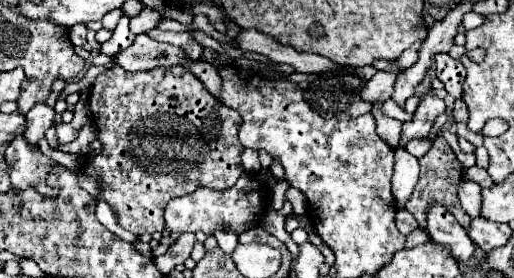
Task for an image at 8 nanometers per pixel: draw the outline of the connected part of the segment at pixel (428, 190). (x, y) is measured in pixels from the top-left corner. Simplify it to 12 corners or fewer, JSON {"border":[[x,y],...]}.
{"border":[[443,135],[419,159],[419,181],[405,209],[425,227],[427,207],[443,205],[465,229],[455,195],[463,167]]}

